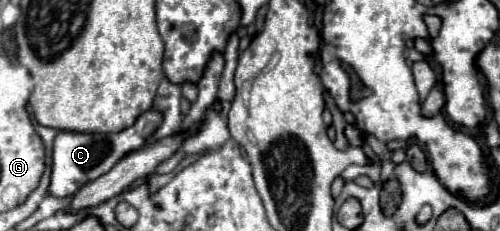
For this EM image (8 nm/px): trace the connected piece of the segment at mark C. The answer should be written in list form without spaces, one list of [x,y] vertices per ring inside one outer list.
[[[151,109],[143,115],[139,115],[139,119],[131,127],[123,129],[121,133],[83,135],[83,133],[73,133],[73,131],[61,131],[53,143],[53,167],[51,167],[49,193],[55,197],[71,197],[85,183],[105,175],[121,157],[125,157],[131,151],[141,149],[145,143],[145,127],[147,125],[157,127],[161,123],[161,119],[163,119],[161,113]]]

